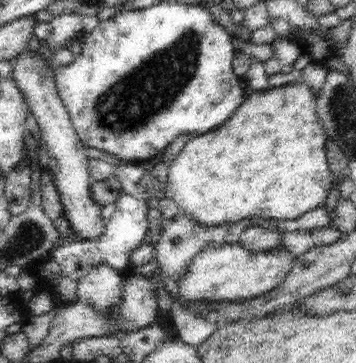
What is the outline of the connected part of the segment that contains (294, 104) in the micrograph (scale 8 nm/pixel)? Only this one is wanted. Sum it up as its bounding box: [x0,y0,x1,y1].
[165,82,332,226]

